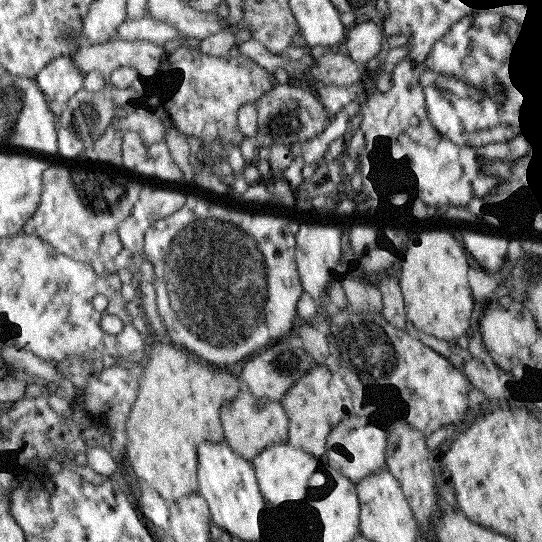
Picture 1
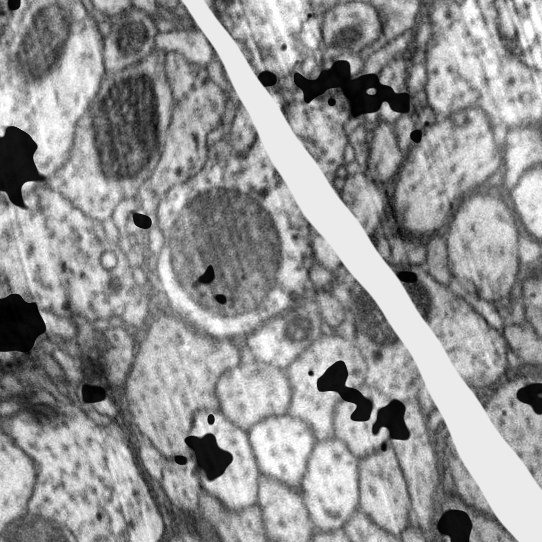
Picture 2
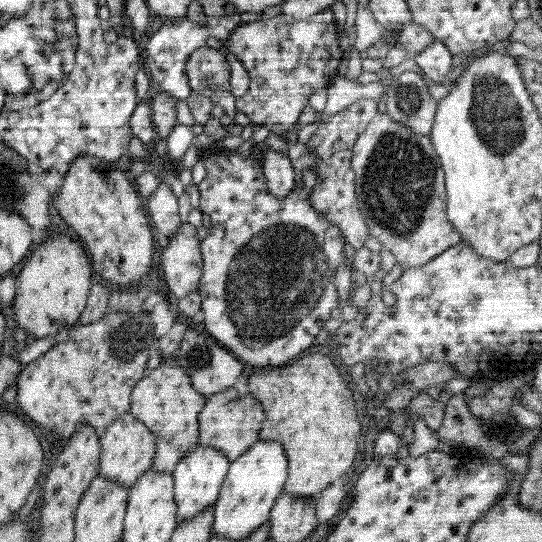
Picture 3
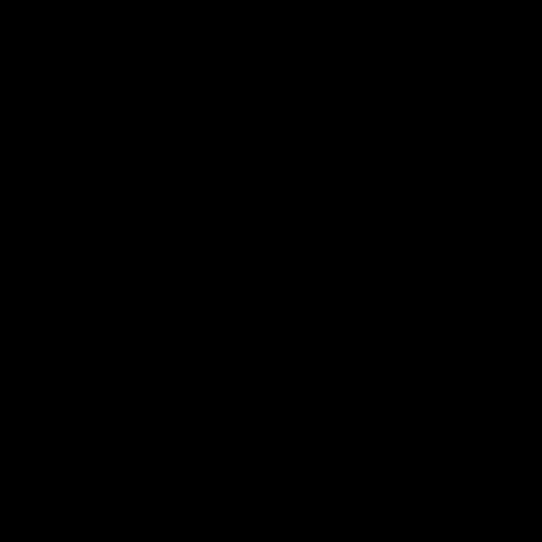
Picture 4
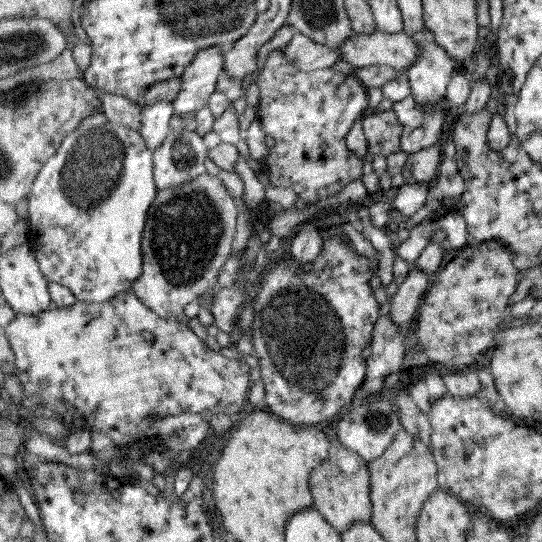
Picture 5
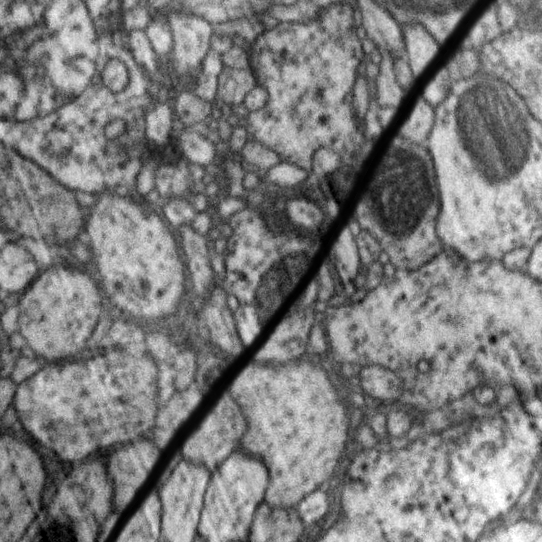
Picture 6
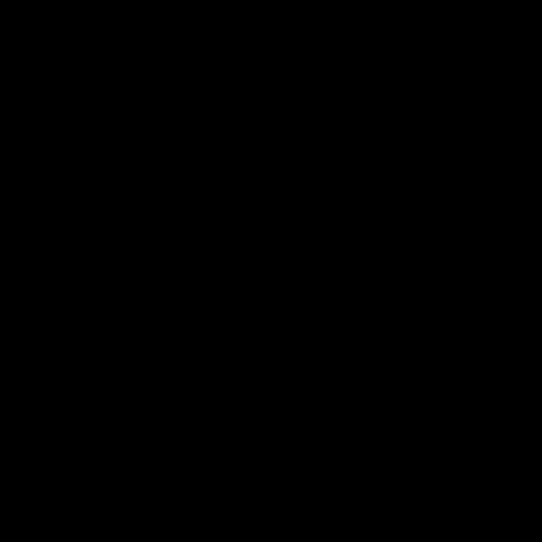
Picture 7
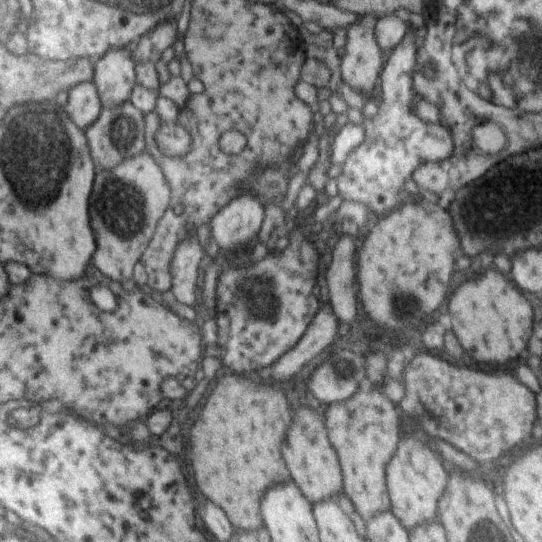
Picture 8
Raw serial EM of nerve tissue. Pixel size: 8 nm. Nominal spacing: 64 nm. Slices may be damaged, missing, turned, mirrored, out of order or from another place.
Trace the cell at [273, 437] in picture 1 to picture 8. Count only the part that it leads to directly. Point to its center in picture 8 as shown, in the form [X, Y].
[311, 463]

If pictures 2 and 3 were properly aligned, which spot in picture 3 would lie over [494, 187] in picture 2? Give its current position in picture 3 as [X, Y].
[51, 223]

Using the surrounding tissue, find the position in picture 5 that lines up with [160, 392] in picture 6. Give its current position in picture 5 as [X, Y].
[429, 445]

